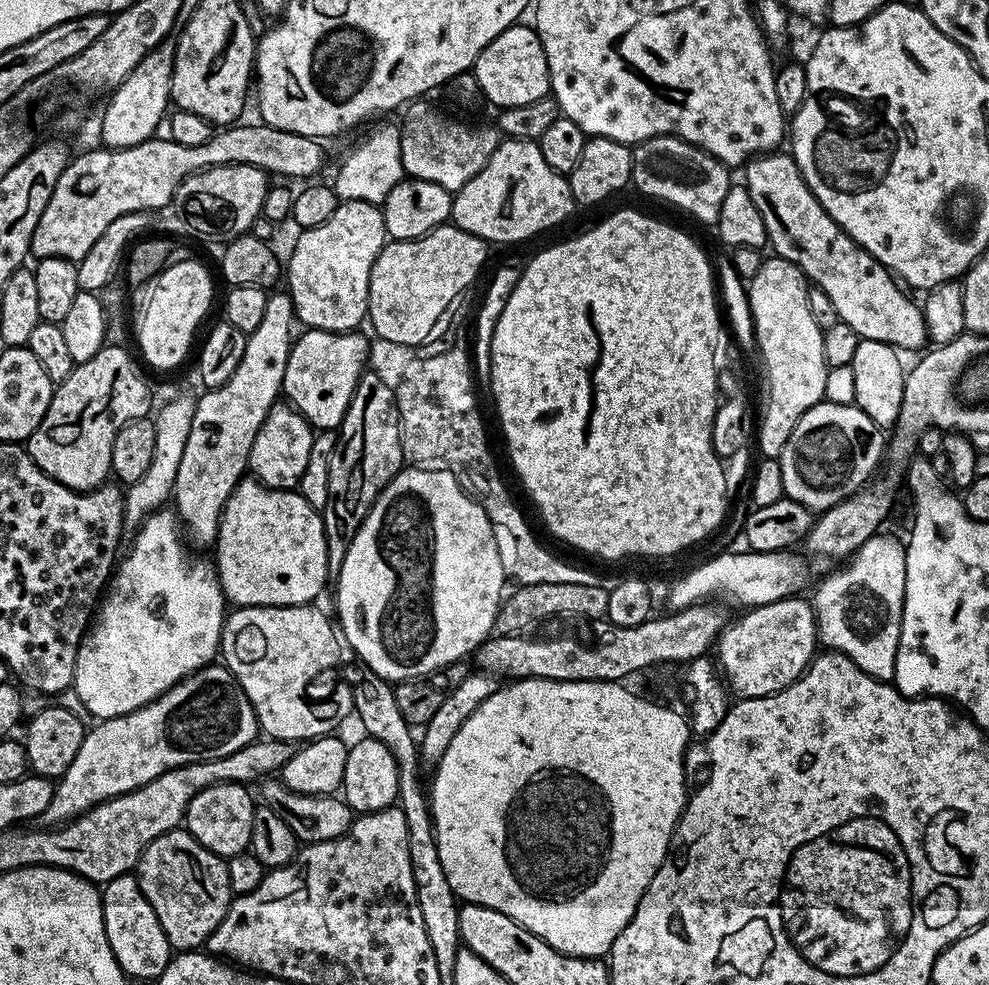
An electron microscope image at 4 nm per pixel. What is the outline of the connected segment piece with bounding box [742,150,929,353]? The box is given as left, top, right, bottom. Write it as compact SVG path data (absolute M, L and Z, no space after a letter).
M773 150L749 160L743 169L745 172L742 177L742 183L750 198L754 198L754 206L758 206L758 214L762 214L762 222L766 222L768 244L773 248L771 251L801 268L805 277L815 287L822 289L826 298L830 298L830 302L834 302L836 319L846 322L846 326L851 326L860 335L861 340L886 342L905 353L912 352L915 348L923 349L929 343L923 307L907 296L909 293L901 287L897 277L887 268L883 268L865 248L858 246L854 238L843 232L838 222L834 222L834 218L830 218L830 214L822 210L818 198L814 198L810 186L806 186L802 170L798 170L795 160L791 155L784 153L783 156L782 153L783 151Z

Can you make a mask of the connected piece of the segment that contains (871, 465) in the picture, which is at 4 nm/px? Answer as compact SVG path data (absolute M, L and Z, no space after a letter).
M821 402L806 410L802 418L798 418L798 426L794 426L778 457L787 499L819 514L842 502L847 496L853 496L873 479L882 460L879 455L856 456L856 416L858 409L855 404Z

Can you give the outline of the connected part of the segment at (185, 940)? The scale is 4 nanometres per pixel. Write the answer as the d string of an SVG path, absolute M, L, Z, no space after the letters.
M173 830L154 838L140 855L134 875L177 953L207 945L210 934L214 934L222 918L226 918L226 910L234 899L227 863L199 844L187 830Z

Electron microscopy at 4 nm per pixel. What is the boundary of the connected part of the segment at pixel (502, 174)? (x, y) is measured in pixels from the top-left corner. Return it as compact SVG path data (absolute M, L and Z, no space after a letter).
M505 139L496 147L486 166L453 195L450 220L479 240L493 245L516 244L562 223L572 208L574 201L567 179L542 158L539 143Z

